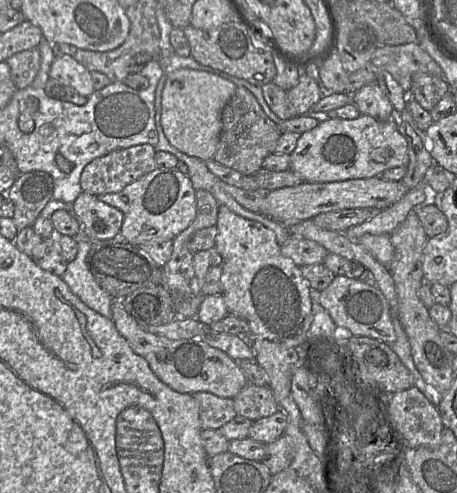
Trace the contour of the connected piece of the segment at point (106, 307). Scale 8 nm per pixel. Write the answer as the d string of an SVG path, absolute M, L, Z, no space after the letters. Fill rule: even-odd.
M78 242L77 256L73 261L68 262L61 278L88 307L111 319L112 297L97 283L87 266L90 248L91 243Z

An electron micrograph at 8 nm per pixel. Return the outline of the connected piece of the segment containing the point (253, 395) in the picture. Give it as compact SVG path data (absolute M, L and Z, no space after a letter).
M247 383L233 398L234 409L238 416L252 421L268 417L279 409L268 386L256 386Z

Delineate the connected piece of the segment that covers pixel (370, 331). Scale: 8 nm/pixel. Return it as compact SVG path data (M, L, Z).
M343 275L334 277L331 284L319 293L320 305L329 313L339 328L349 330L353 336L366 336L391 345L396 341L392 309L376 285Z

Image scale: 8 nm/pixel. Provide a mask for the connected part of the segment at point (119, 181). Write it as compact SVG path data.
M139 144L92 160L81 173L82 190L95 196L121 191L158 168L155 153L154 146Z

